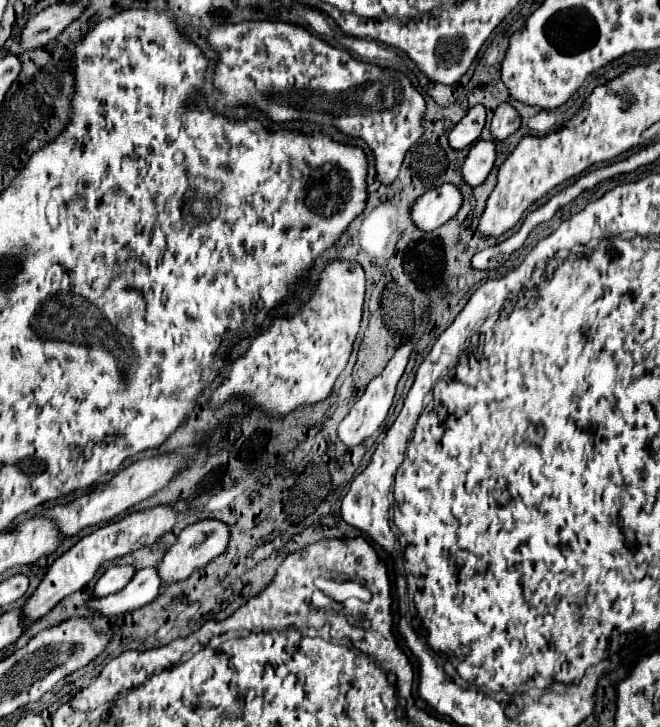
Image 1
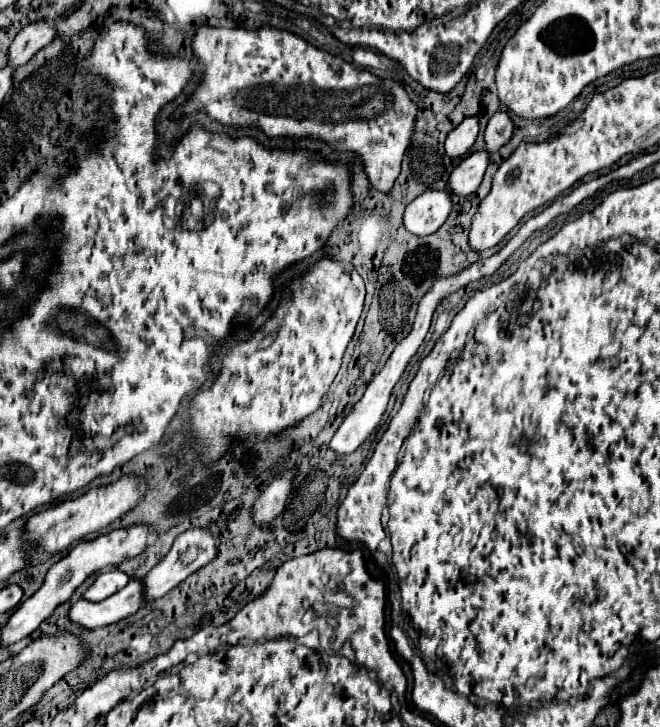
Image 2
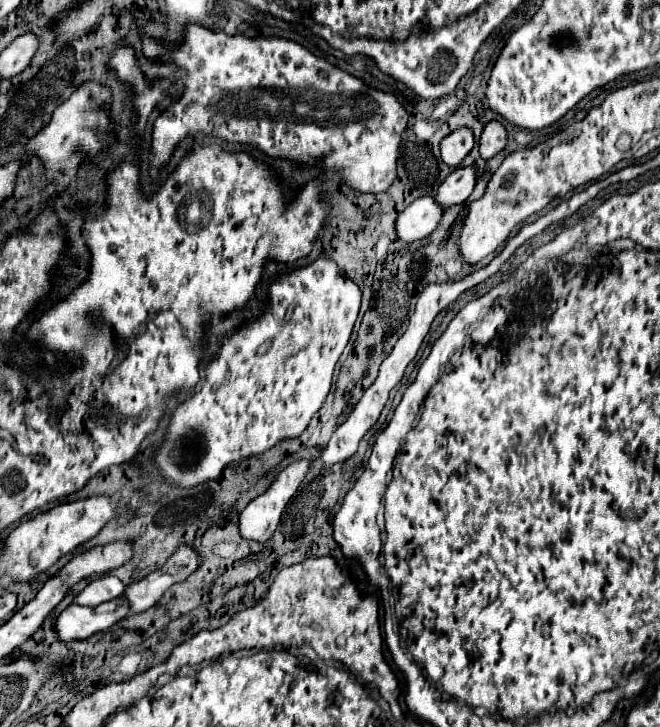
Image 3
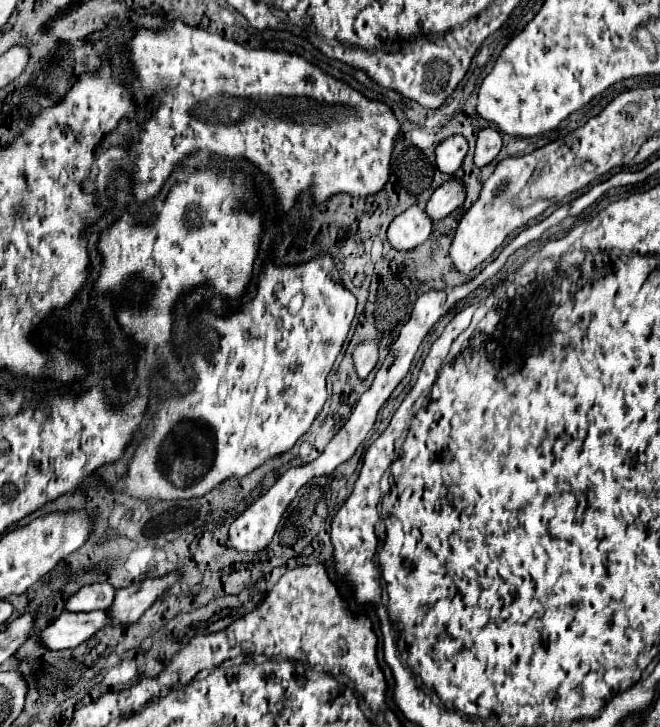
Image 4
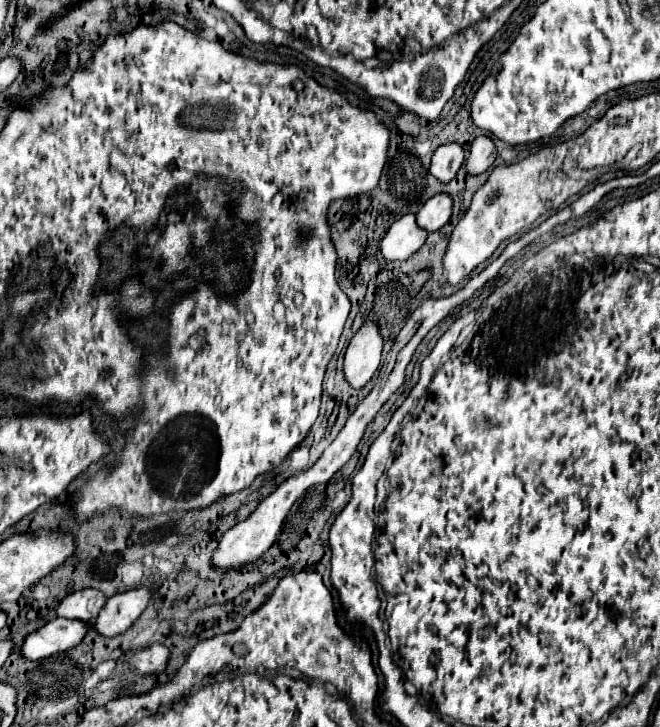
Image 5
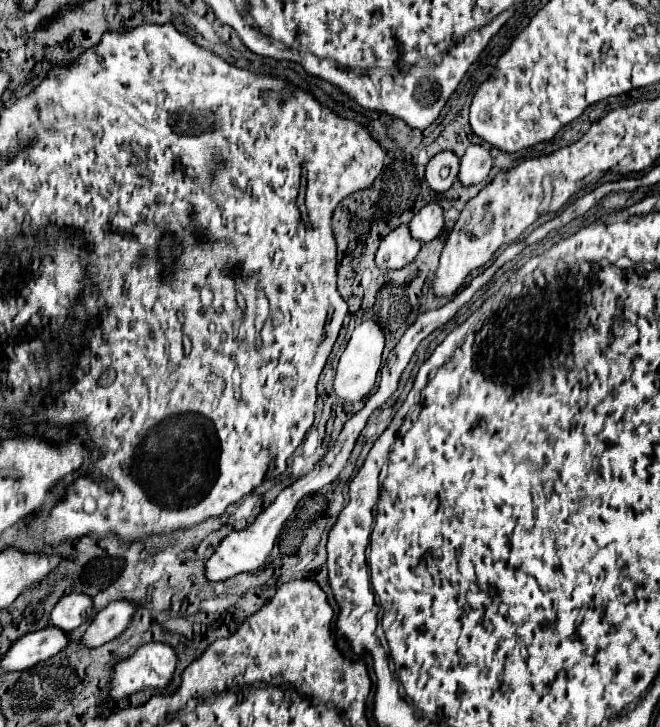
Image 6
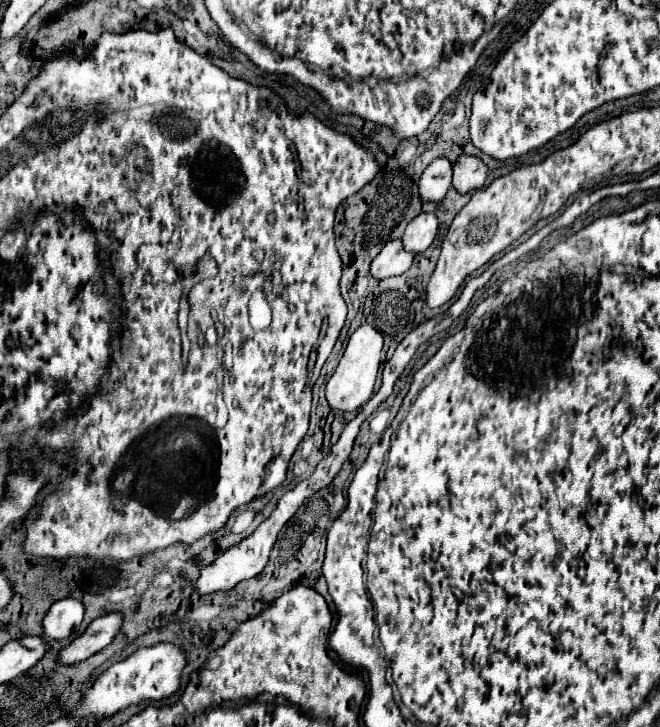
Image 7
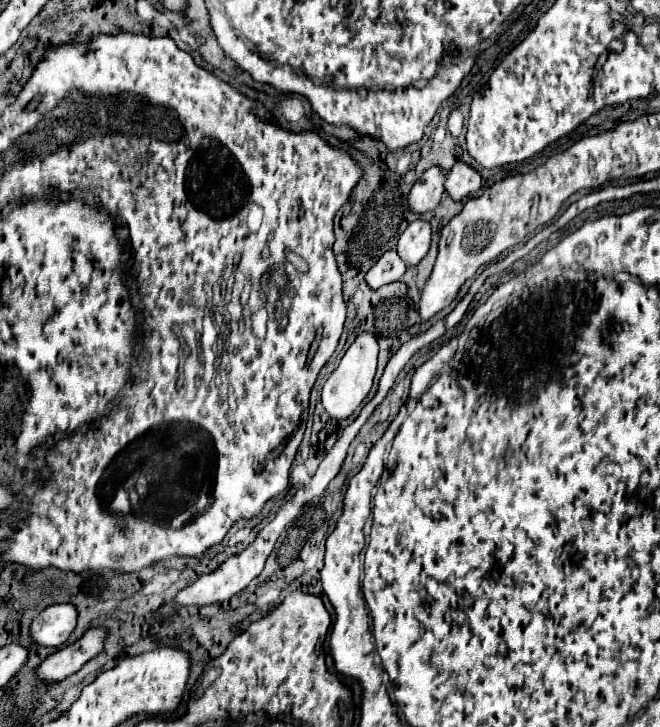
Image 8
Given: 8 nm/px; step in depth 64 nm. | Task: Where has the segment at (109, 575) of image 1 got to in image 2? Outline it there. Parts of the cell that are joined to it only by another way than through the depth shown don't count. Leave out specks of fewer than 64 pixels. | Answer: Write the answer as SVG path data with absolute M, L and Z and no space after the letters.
M112 570L112 572L102 572L96 576L96 580L92 582L92 586L82 594L84 600L88 602L100 602L106 600L108 596L120 592L126 584L128 584L128 576L120 570Z

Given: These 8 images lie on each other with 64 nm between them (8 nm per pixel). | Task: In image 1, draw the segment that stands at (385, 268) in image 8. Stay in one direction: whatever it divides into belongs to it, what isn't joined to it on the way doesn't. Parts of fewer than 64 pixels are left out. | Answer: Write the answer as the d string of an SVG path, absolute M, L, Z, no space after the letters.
M442 184L424 192L412 206L412 224L422 232L432 232L446 224L462 206L460 190L452 184Z

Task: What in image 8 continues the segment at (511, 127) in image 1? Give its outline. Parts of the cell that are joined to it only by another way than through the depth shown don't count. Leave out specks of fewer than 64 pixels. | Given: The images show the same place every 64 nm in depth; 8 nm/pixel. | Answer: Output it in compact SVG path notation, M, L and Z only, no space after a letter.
M458 160L454 168L448 172L444 188L448 198L452 198L454 202L462 202L482 188L482 178L476 170L472 170L470 166Z

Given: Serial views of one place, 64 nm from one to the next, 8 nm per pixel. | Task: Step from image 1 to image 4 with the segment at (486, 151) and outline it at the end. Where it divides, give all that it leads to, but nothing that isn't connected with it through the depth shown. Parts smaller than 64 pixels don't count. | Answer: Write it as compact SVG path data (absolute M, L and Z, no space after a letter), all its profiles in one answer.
M448 180L430 196L426 204L428 218L436 224L450 216L464 202L464 186L458 180Z

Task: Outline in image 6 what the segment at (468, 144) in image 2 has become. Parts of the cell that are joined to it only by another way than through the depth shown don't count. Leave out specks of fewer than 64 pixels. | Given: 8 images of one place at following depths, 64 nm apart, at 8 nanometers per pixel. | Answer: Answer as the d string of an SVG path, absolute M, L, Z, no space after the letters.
M440 152L436 154L428 166L426 166L426 174L424 174L424 180L428 184L428 188L436 194L442 194L442 192L448 192L450 186L454 184L456 180L456 172L458 172L458 158L452 154L452 152Z

